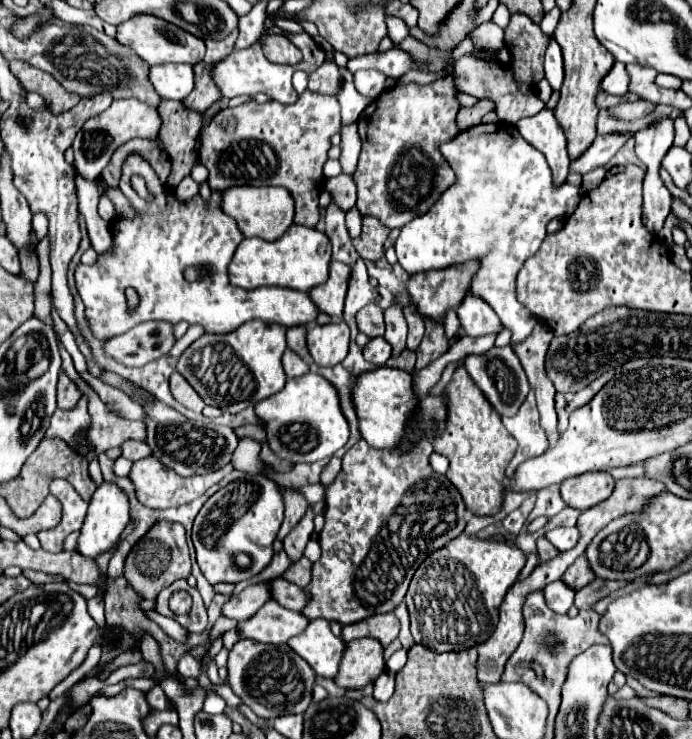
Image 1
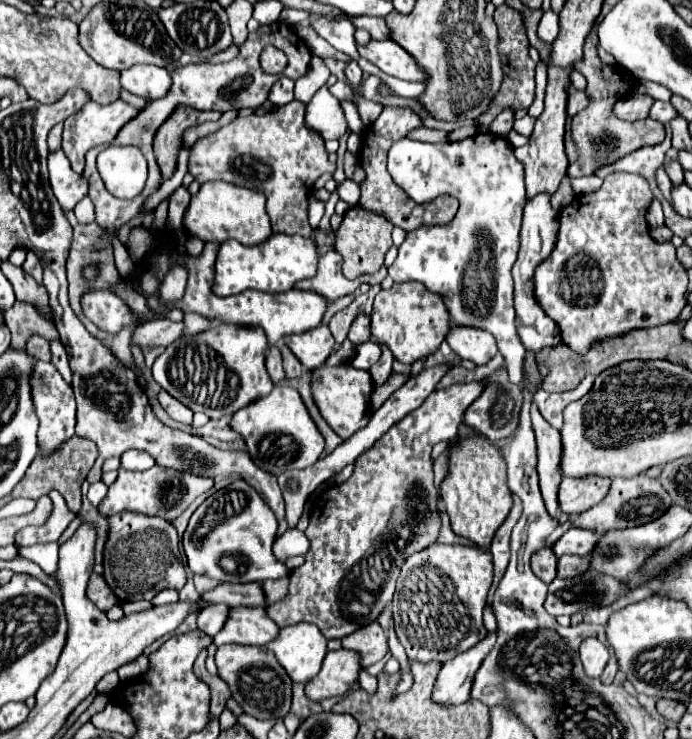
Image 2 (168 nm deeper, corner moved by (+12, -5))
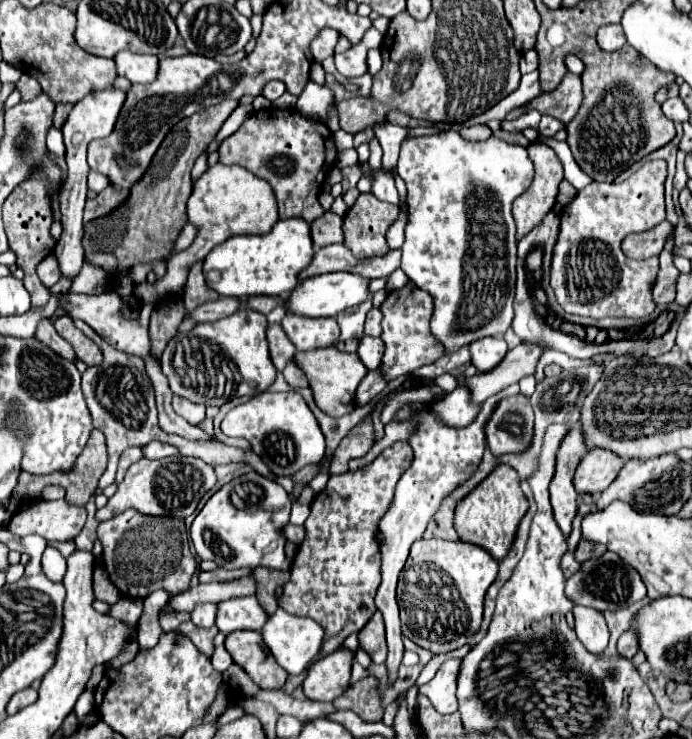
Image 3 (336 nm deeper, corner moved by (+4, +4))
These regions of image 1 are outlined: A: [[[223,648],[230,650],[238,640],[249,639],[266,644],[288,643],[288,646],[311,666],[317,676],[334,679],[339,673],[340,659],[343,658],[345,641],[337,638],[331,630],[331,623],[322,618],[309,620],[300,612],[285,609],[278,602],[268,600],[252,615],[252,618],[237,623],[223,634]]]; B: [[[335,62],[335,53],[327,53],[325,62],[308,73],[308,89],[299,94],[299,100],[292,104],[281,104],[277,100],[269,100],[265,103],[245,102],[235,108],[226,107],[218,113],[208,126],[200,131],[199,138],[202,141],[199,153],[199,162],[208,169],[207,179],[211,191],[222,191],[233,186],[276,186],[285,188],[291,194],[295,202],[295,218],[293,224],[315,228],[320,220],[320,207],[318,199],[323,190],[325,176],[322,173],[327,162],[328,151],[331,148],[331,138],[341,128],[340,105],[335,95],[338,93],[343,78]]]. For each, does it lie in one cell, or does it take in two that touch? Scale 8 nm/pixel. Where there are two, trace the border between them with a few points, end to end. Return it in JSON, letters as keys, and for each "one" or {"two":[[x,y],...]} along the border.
{"A":{"two":[[309,620],[301,631],[293,635],[286,642]]},"B":{"two":[[307,90],[321,93],[334,97]]}}

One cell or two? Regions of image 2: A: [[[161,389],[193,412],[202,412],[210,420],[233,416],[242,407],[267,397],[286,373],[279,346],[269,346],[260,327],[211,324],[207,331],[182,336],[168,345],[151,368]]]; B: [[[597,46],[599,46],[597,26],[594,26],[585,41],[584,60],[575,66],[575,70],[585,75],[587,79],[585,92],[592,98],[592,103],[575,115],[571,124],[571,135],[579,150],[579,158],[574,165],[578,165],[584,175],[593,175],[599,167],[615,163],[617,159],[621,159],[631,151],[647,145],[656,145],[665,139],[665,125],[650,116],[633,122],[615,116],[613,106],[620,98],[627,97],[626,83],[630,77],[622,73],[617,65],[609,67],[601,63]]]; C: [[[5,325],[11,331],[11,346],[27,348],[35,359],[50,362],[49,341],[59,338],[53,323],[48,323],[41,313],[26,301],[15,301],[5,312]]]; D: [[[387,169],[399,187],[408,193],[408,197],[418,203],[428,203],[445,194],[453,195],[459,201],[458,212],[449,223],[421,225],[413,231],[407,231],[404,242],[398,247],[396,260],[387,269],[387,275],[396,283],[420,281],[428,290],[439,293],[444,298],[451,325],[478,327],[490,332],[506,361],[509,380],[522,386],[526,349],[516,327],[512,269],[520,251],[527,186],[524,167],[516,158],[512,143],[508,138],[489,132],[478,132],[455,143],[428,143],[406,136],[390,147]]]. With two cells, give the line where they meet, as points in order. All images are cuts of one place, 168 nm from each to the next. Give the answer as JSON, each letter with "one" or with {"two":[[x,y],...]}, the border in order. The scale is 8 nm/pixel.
{"A":{"two":[[269,346],[265,354],[264,366],[267,375],[274,384]]},"B":"one","C":{"two":[[48,342],[39,334],[34,334],[25,343],[25,346]]},"D":"one"}

